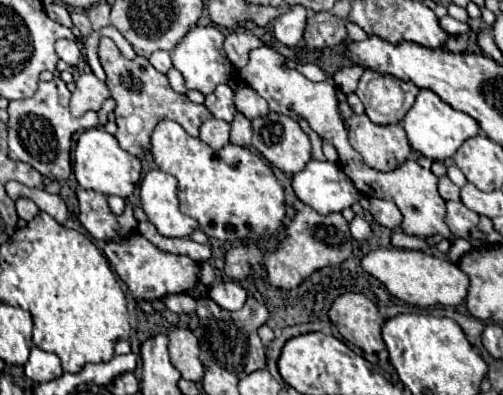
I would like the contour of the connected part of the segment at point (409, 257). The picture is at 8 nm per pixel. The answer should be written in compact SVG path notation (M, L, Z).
M375 249L361 259L361 267L377 277L391 295L405 303L431 307L431 305L459 305L467 297L469 277L459 269L459 265L435 257L425 251L409 251L409 249Z

